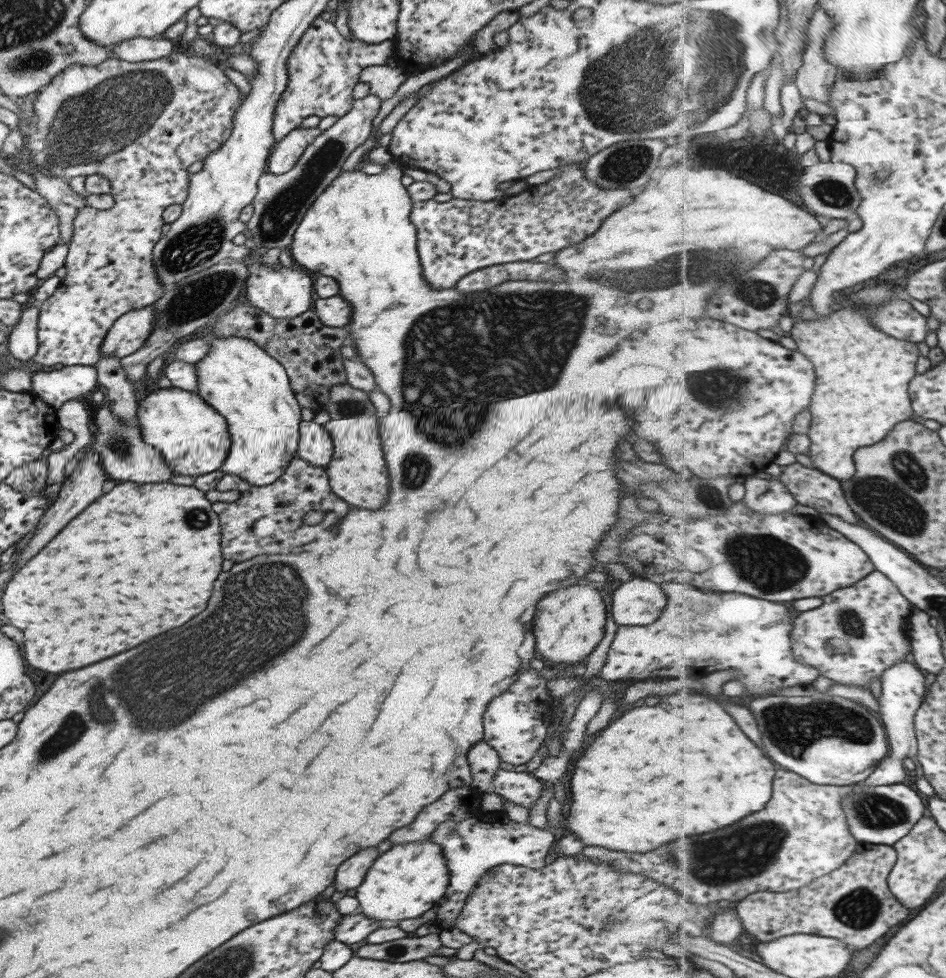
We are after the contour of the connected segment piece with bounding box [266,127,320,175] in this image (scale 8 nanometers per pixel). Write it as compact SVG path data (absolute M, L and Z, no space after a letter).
M295 127L288 132L279 142L274 143L267 159L266 172L274 175L287 172L319 133L318 127Z

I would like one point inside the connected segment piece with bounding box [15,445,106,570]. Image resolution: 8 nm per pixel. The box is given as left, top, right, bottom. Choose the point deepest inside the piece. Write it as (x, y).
(82, 485)

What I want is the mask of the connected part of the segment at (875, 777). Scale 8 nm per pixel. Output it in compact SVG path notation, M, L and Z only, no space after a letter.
M912 660L888 668L881 678L881 696L879 697L879 711L881 720L887 729L890 740L890 755L883 758L875 773L864 782L865 786L883 786L884 784L901 784L907 780L907 770L903 759L918 755L918 736L916 735L915 717L922 707L927 694L927 680Z

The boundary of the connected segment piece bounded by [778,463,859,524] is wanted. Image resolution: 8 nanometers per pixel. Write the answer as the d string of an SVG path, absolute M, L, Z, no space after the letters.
M799 463L790 464L782 467L778 479L787 485L800 504L810 506L820 514L841 516L853 524L859 520L858 514L849 506L843 482L822 470Z

